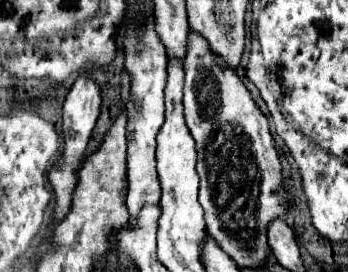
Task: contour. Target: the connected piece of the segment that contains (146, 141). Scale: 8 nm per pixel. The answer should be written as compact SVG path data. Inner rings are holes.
M153 17L145 21L145 25L133 25L125 35L125 69L129 73L131 83L131 99L127 101L127 207L131 219L139 213L141 205L155 203L159 205L159 179L155 169L155 137L165 121L165 101L163 89L167 83L167 57L163 57L163 45L159 45L159 37L155 37L155 29L151 25Z

